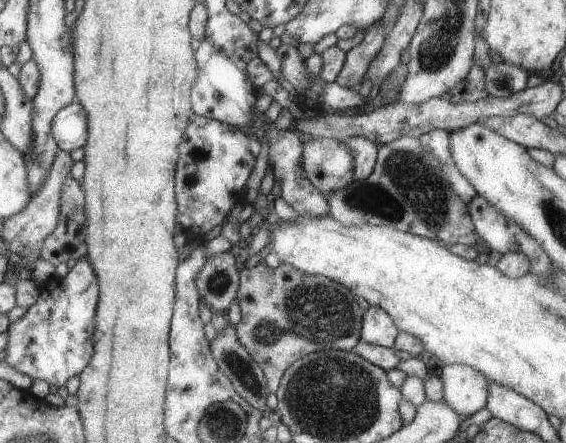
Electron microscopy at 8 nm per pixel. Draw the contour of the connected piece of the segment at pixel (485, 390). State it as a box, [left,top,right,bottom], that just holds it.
[442,364,490,416]

